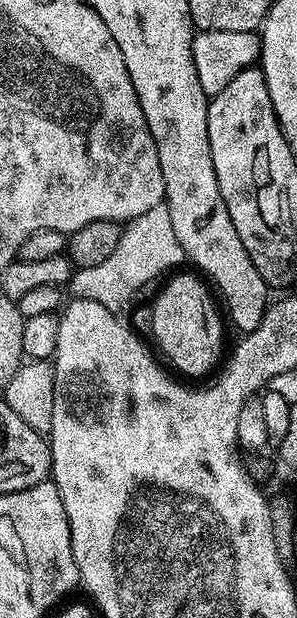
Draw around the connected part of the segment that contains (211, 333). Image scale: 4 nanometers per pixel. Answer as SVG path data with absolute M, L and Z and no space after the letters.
M174 277L152 301L152 337L158 340L162 353L186 377L202 377L219 368L222 353L222 317L210 298L210 293L194 277Z

